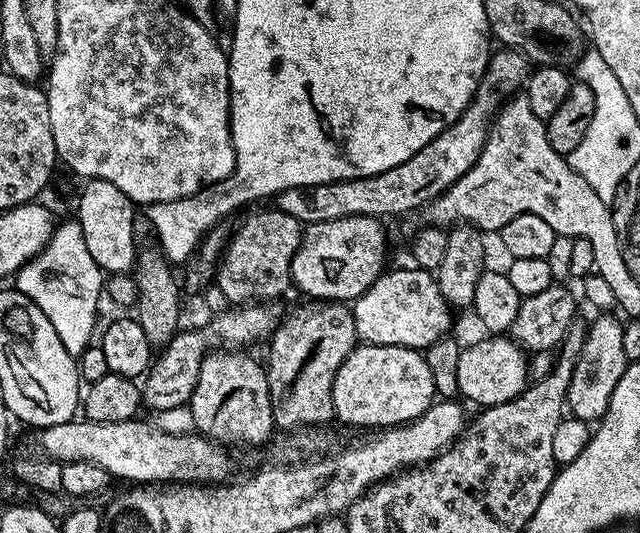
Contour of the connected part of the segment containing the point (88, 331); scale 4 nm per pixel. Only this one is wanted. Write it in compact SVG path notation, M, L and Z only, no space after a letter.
M77 221L59 222L45 250L19 268L16 280L16 290L31 299L40 313L52 321L52 329L56 329L60 341L64 341L64 349L75 357L83 355L93 340L90 338L94 335L94 322L98 319L98 302L104 299L104 275L96 269L85 247L81 225Z

